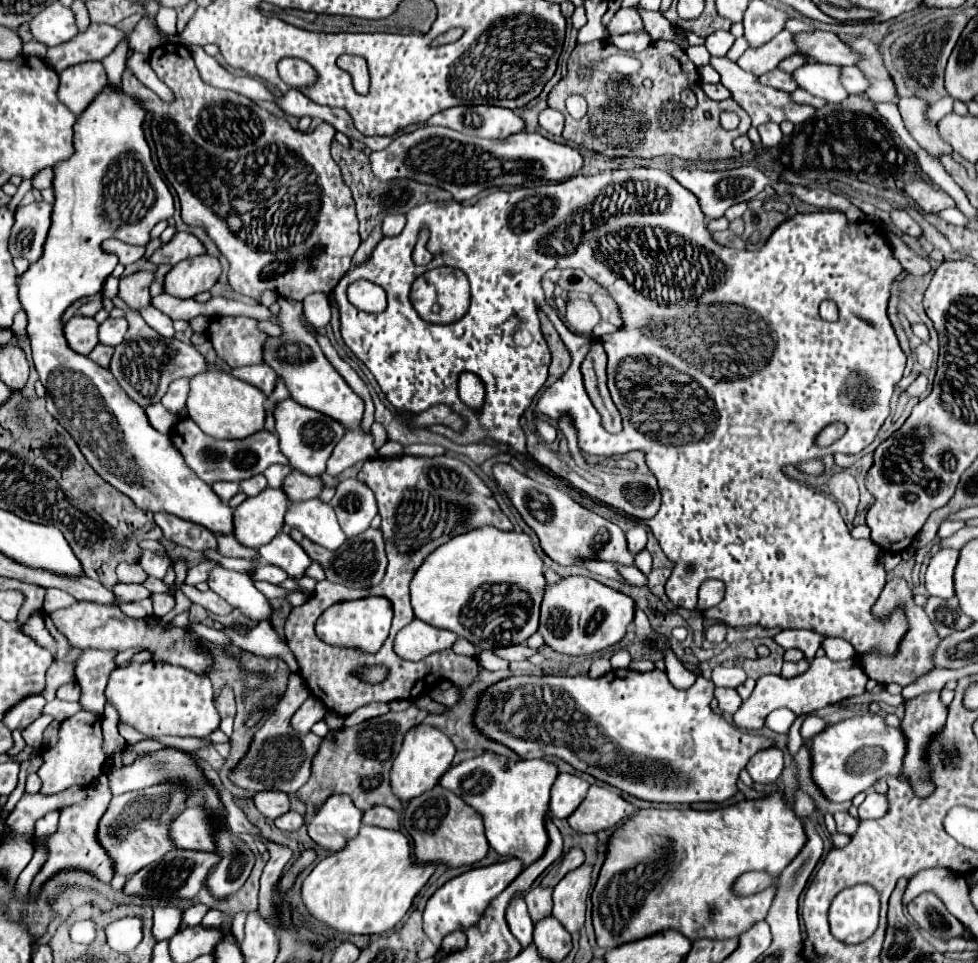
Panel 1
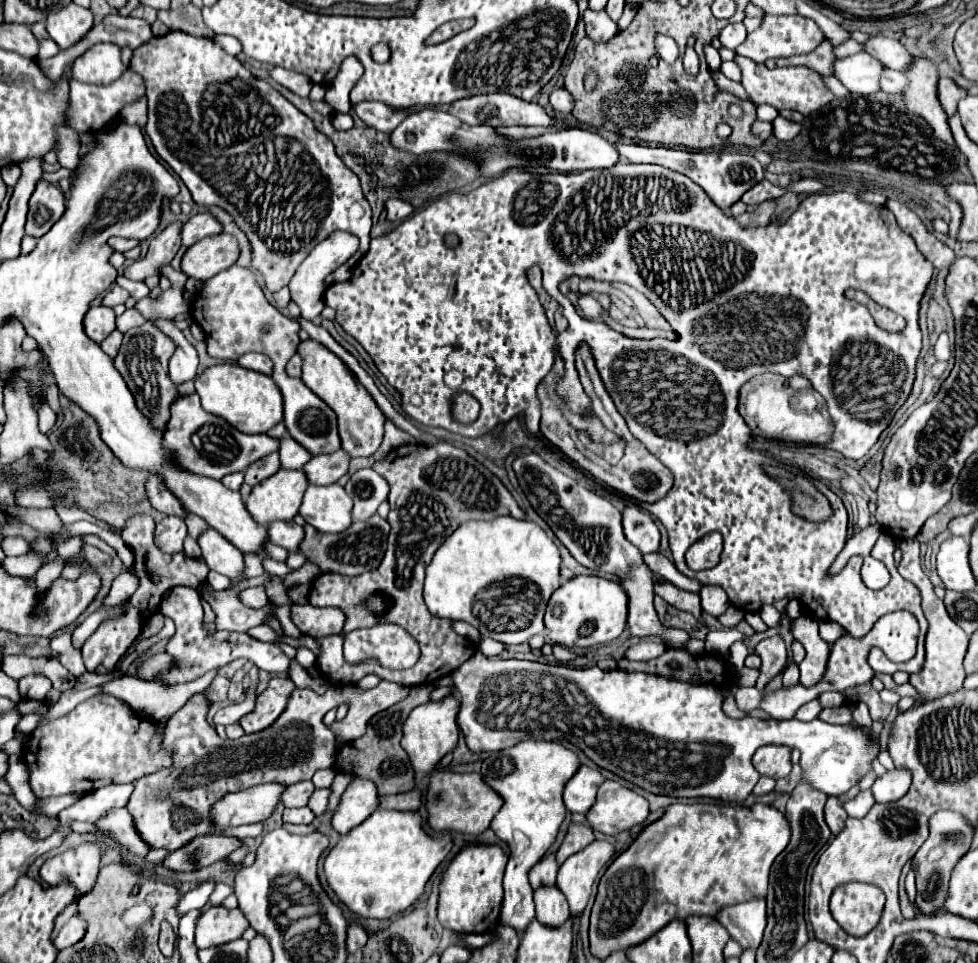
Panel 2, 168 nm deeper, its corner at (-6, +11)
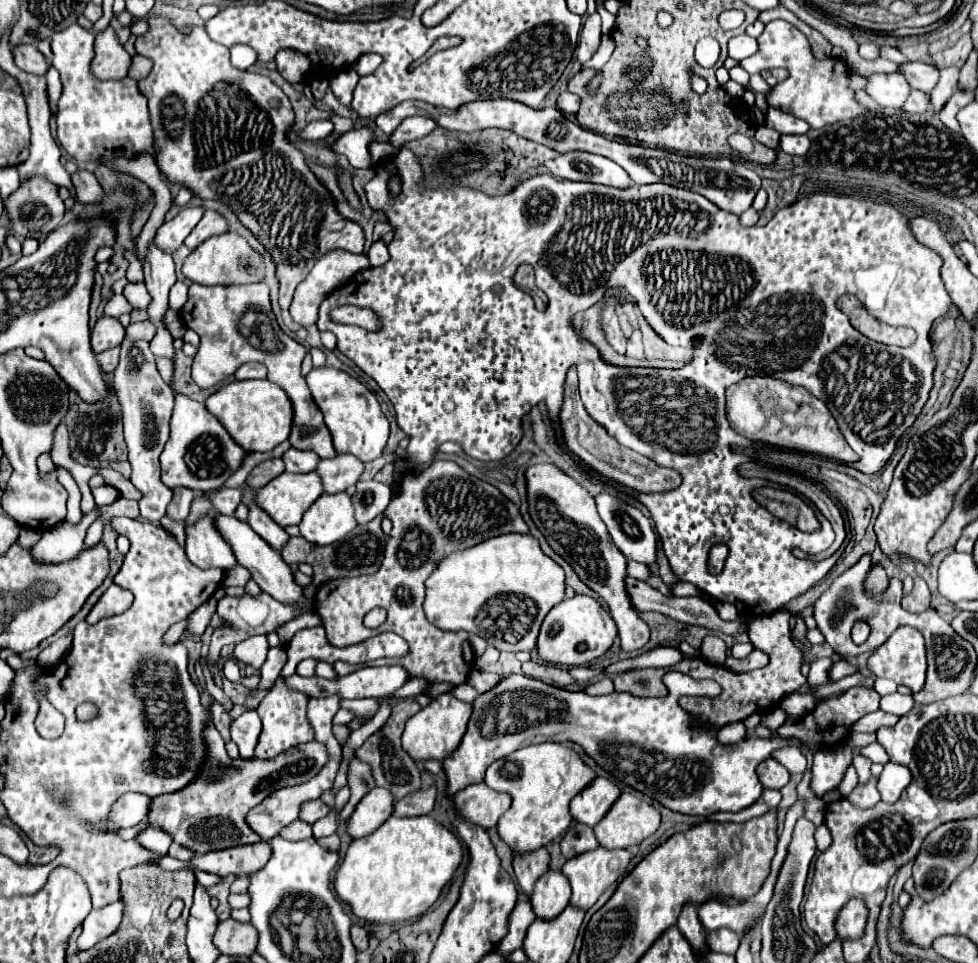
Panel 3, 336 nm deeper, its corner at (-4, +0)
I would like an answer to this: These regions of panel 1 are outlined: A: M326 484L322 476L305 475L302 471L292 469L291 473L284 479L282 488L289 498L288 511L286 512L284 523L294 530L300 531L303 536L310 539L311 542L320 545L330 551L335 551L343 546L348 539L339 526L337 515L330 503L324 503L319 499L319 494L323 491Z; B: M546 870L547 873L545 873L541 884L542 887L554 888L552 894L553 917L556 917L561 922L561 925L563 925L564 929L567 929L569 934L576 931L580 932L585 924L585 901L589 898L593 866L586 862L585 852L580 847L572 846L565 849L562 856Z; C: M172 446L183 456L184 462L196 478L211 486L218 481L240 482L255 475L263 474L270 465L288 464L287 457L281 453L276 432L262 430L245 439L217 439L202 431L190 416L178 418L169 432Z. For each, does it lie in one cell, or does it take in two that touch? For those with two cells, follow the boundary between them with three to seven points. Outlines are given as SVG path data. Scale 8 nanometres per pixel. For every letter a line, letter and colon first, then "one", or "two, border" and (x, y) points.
A: two, border (317, 498), (313, 497), (290, 502)
B: two, border (585, 862), (569, 870), (554, 885), (554, 888)
C: one

